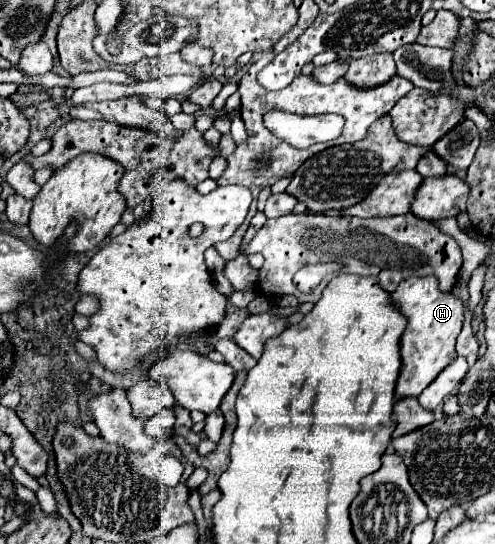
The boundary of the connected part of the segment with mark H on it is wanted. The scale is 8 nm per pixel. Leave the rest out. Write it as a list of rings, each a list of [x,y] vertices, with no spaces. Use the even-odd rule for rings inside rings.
[[[435,276],[405,278],[391,298],[409,320],[401,338],[403,370],[397,380],[395,396],[419,396],[437,378],[437,374],[457,358],[455,340],[463,328],[463,300],[453,292],[439,290],[439,280]]]

